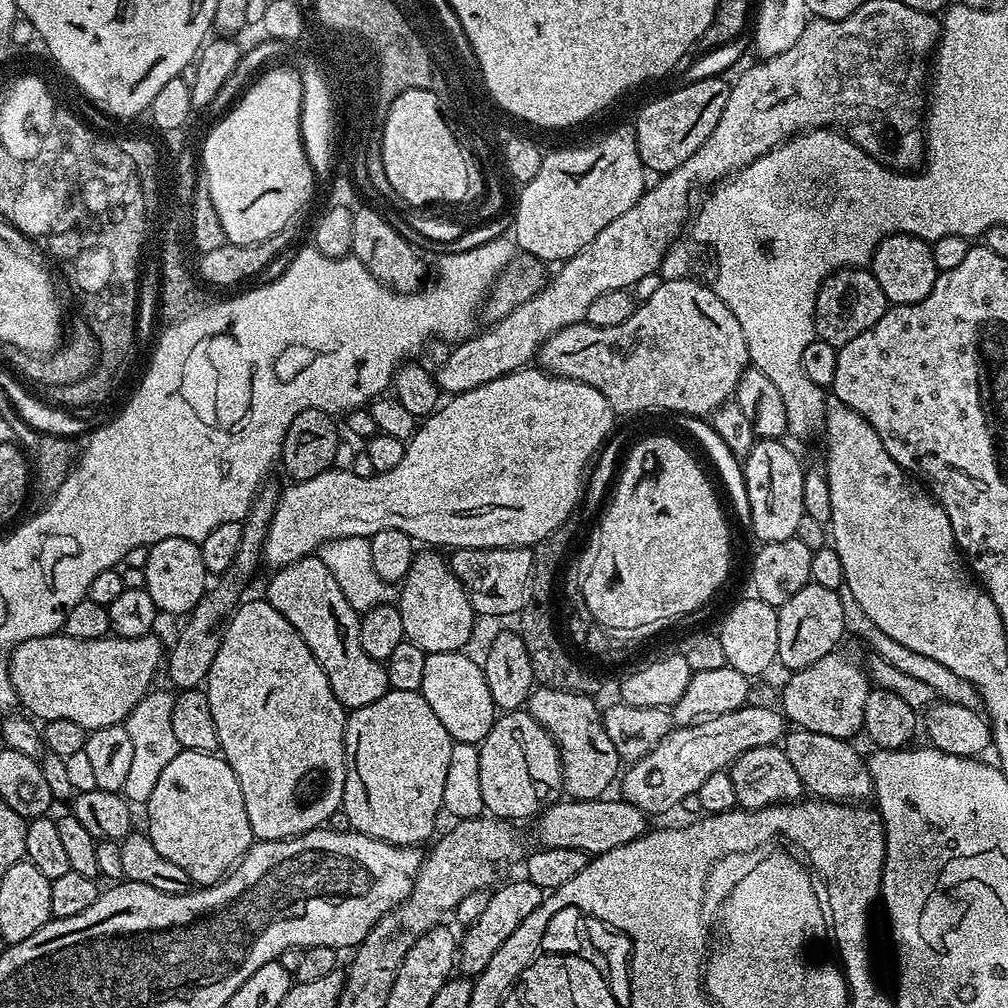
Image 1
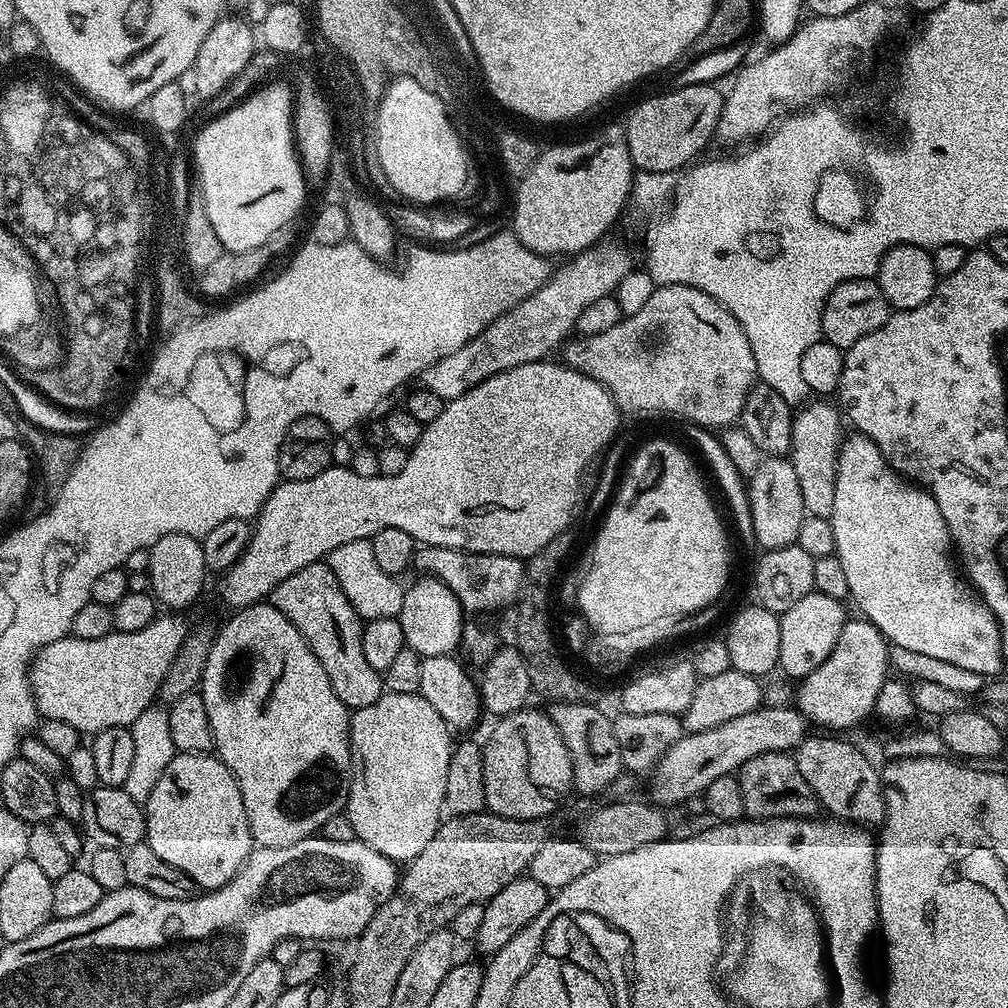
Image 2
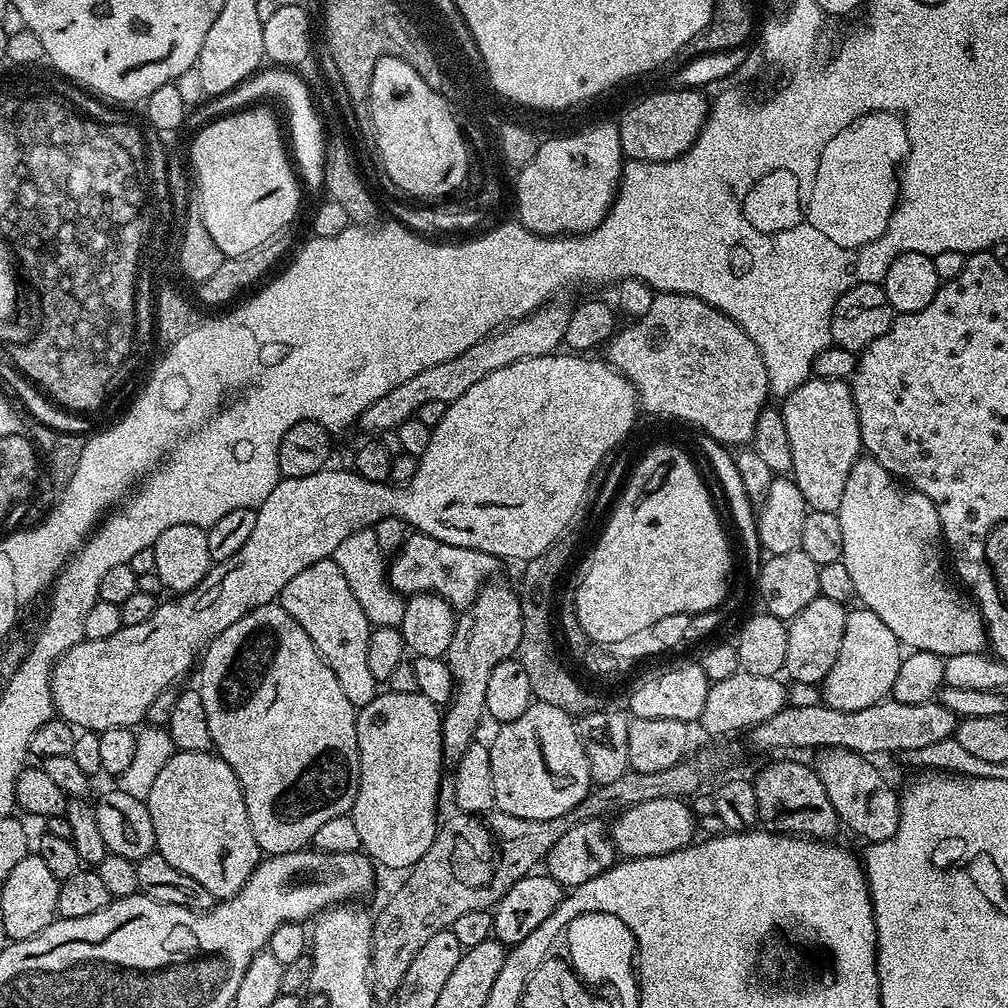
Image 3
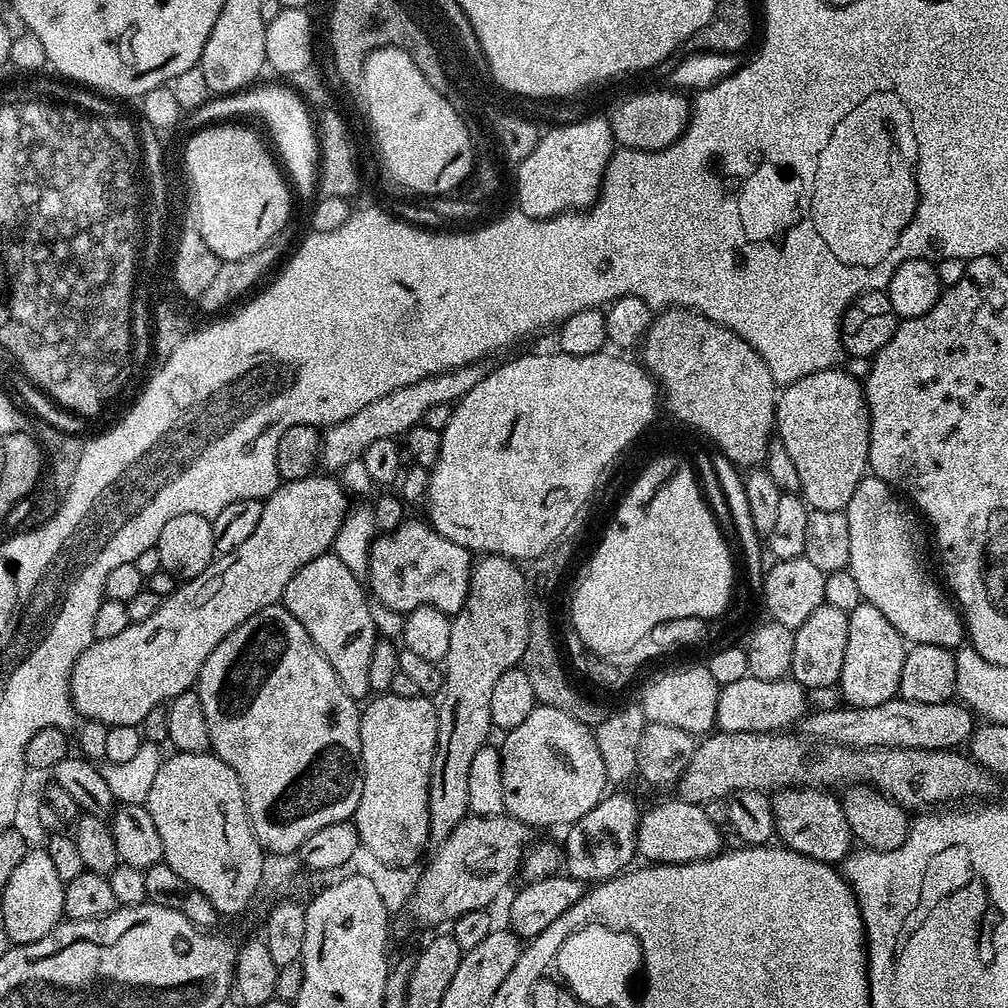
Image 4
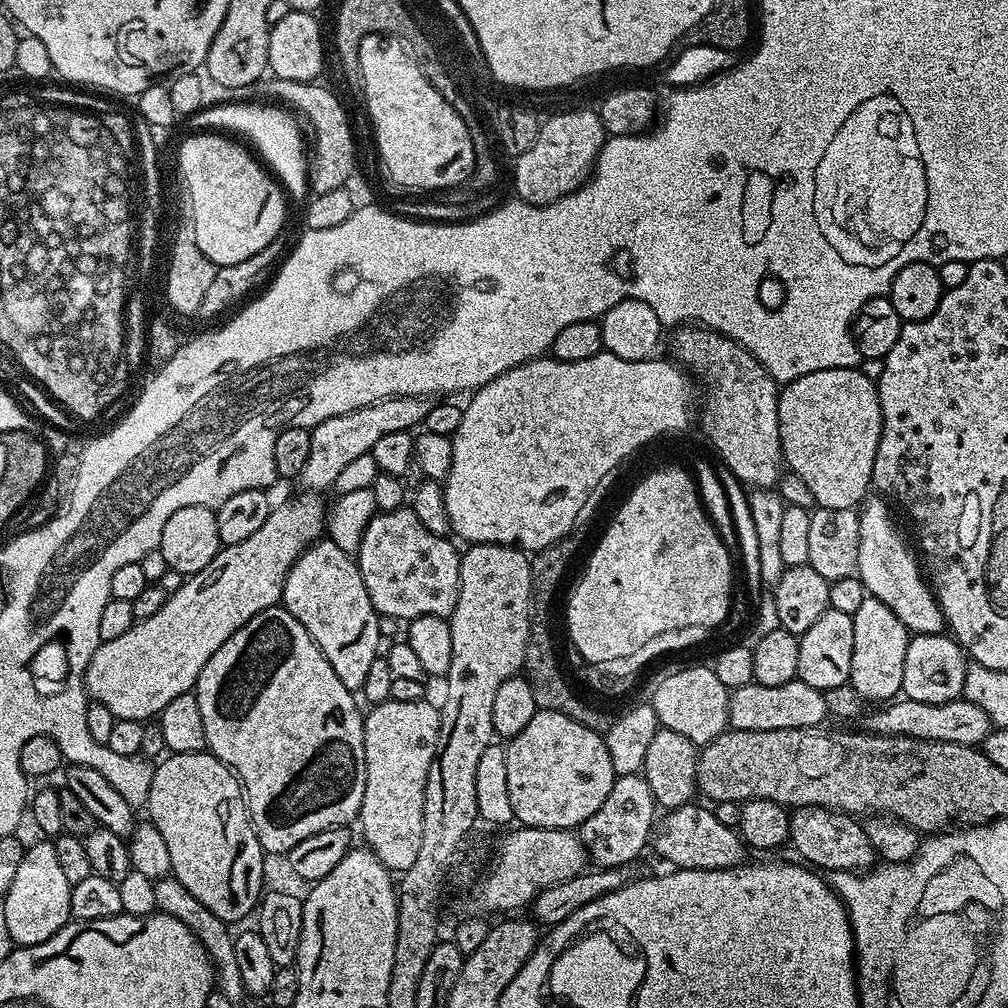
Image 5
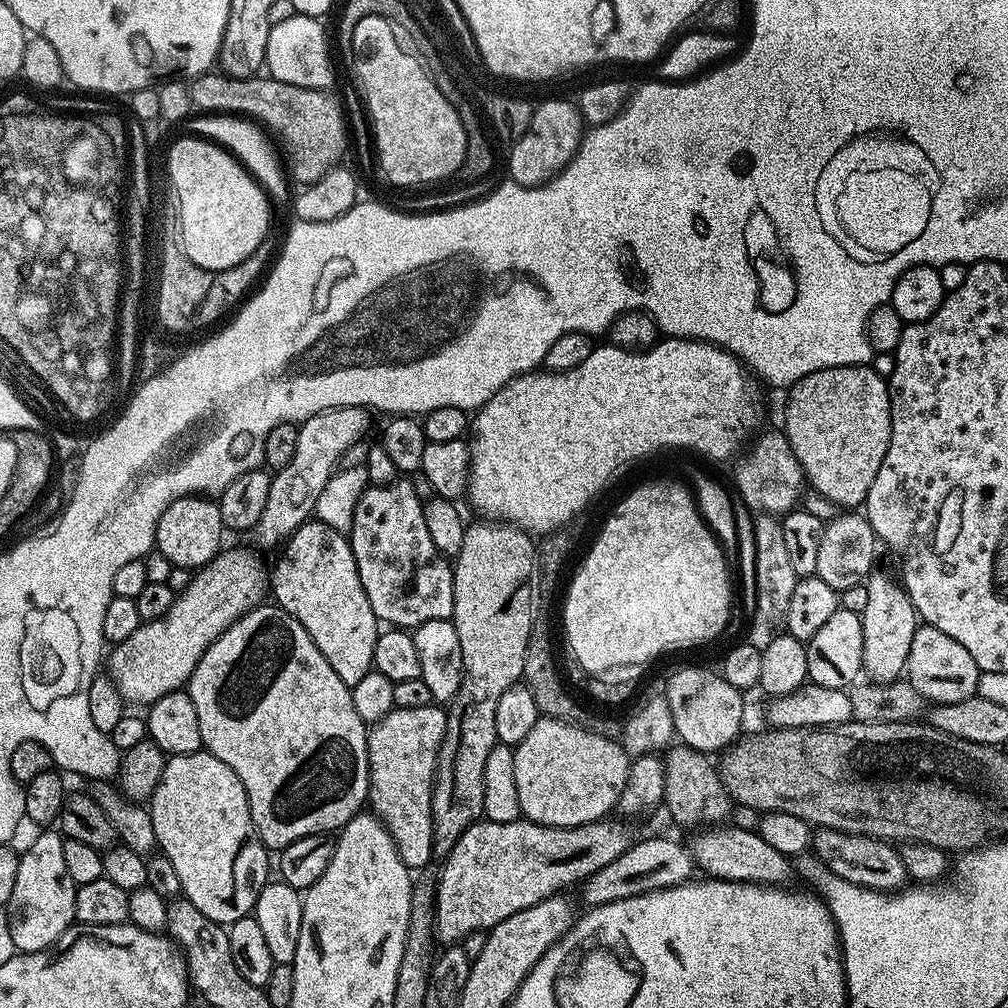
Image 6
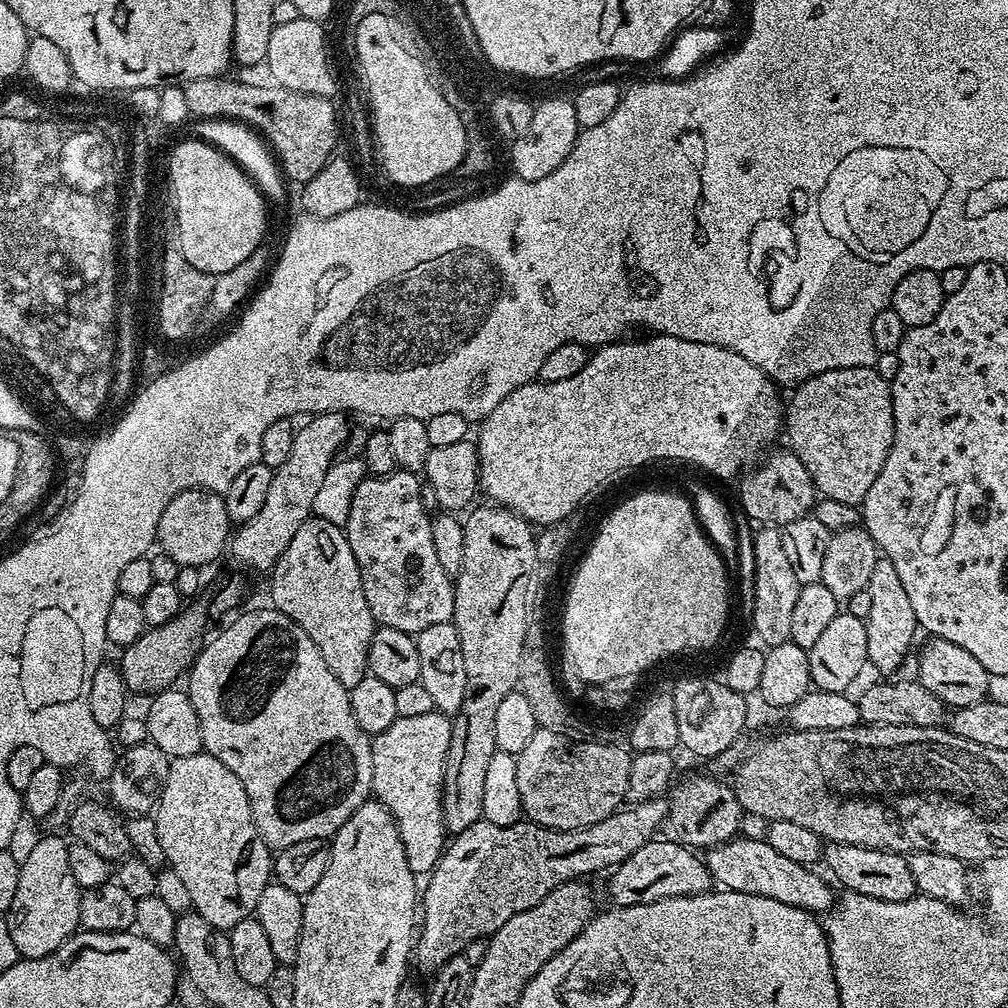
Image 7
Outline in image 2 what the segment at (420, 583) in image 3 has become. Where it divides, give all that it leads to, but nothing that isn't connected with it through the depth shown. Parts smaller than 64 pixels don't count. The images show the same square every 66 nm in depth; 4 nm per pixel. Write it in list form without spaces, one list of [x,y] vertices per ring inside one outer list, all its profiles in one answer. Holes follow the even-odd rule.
[[[424,546],[417,551],[415,567],[426,576],[437,576],[458,598],[465,613],[492,612],[495,608],[515,605],[525,576],[525,561],[518,556],[465,552],[462,548]]]

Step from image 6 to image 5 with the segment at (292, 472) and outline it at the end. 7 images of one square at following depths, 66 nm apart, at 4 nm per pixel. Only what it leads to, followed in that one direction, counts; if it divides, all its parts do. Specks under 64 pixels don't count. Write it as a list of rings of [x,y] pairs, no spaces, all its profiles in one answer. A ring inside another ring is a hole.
[[[389,396],[386,400],[379,400],[377,404],[326,418],[326,422],[311,429],[310,458],[306,458],[306,466],[302,466],[299,483],[304,483],[308,490],[330,487],[355,460],[367,457],[378,438],[382,438],[384,434],[394,431],[411,433],[417,426],[423,425],[432,405],[433,401],[423,396]]]

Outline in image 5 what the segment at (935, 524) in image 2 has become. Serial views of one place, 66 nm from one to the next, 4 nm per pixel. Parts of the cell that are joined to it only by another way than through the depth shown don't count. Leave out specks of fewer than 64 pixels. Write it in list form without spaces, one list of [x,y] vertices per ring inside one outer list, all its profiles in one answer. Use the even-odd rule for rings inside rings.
[[[872,494],[859,505],[860,537],[858,538],[857,573],[863,582],[867,595],[876,596],[900,621],[908,627],[909,633],[944,632],[946,625],[936,593],[932,591],[917,553],[904,541],[902,533],[892,521],[889,501]]]

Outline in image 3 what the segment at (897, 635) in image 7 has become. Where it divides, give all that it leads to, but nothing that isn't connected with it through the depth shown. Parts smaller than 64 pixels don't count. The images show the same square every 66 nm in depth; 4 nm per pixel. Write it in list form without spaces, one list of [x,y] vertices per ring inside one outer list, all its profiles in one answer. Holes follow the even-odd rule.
[[[856,606],[848,612],[846,634],[842,634],[838,658],[822,681],[822,703],[827,708],[842,712],[866,710],[866,706],[880,703],[892,691],[901,659],[902,645],[894,630],[890,630],[874,610]]]

